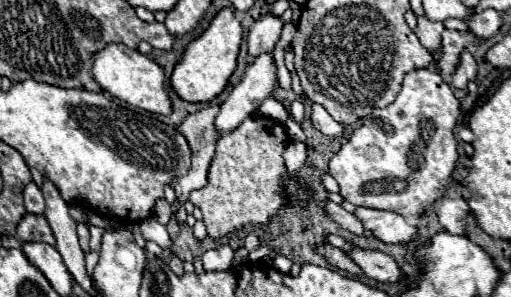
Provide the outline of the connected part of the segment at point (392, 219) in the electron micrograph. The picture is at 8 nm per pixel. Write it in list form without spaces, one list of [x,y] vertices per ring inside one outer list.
[[[358,207],[356,217],[384,243],[410,243],[418,237],[418,227],[394,211]]]

